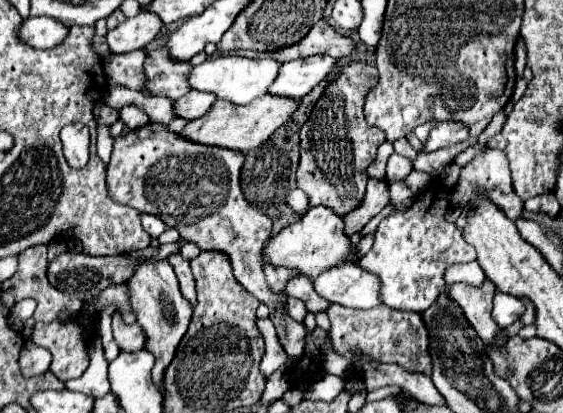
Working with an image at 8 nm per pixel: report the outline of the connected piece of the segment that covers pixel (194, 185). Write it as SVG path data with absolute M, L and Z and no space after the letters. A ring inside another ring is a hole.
M148 123L140 129L134 129L134 131L128 131L126 135L118 135L114 139L114 149L112 149L112 159L110 159L110 165L108 165L108 177L106 177L106 183L108 183L108 189L110 189L110 195L112 199L116 199L118 203L124 203L124 205L130 205L134 209L138 209L140 213L150 213L150 215L156 215L160 217L168 227L174 227L180 237L184 241L190 241L190 243L196 243L202 251L218 251L218 253L224 253L228 259L230 259L230 265L232 265L232 273L236 277L236 281L246 289L250 291L258 301L262 301L268 309L270 309L270 315L274 311L286 311L286 299L288 295L282 291L282 293L274 293L270 291L268 283L266 283L266 277L264 277L264 271L262 271L262 263L260 263L260 247L264 247L264 243L270 239L270 231L272 231L272 219L254 209L242 195L242 189L240 189L240 169L242 169L242 163L244 163L244 155L242 153L236 153L236 151L220 151L218 147L200 147L198 143L184 143L182 139L176 139L176 133L170 133L164 125L160 123Z

